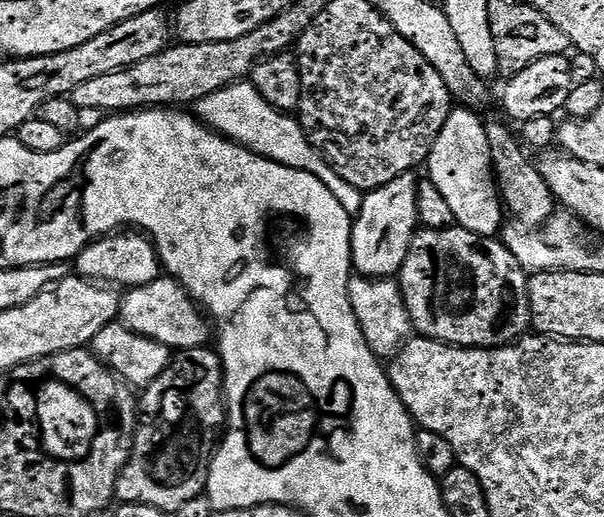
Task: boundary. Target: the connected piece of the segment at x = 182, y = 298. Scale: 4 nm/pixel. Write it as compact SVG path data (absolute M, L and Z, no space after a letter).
M166 274L140 288L126 289L119 302L117 320L129 330L145 338L153 338L172 350L202 348L213 336L212 325L203 309L179 285L178 280Z

